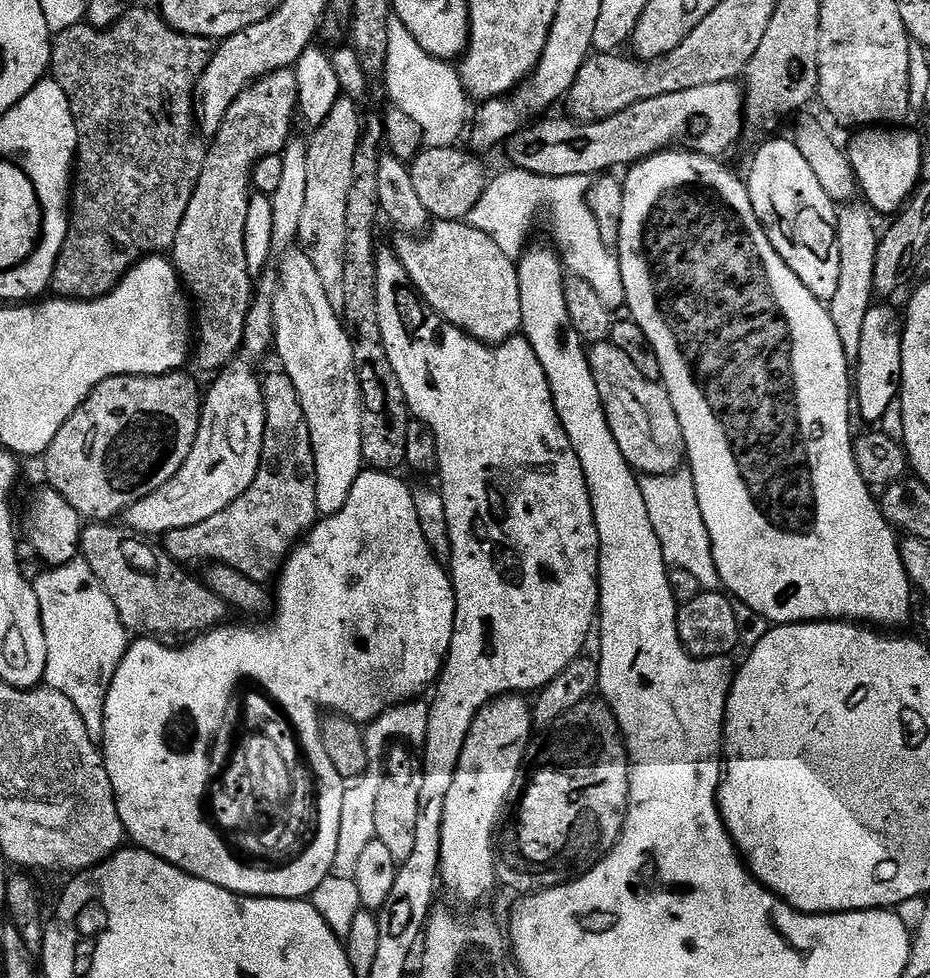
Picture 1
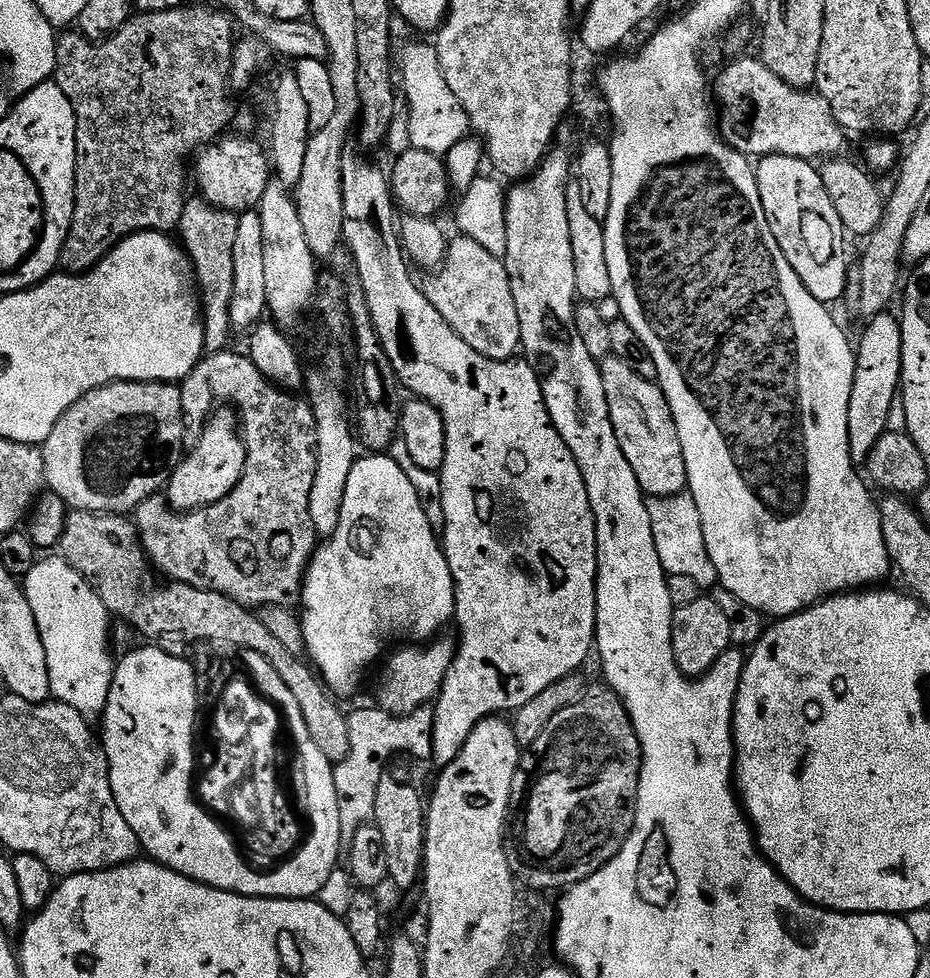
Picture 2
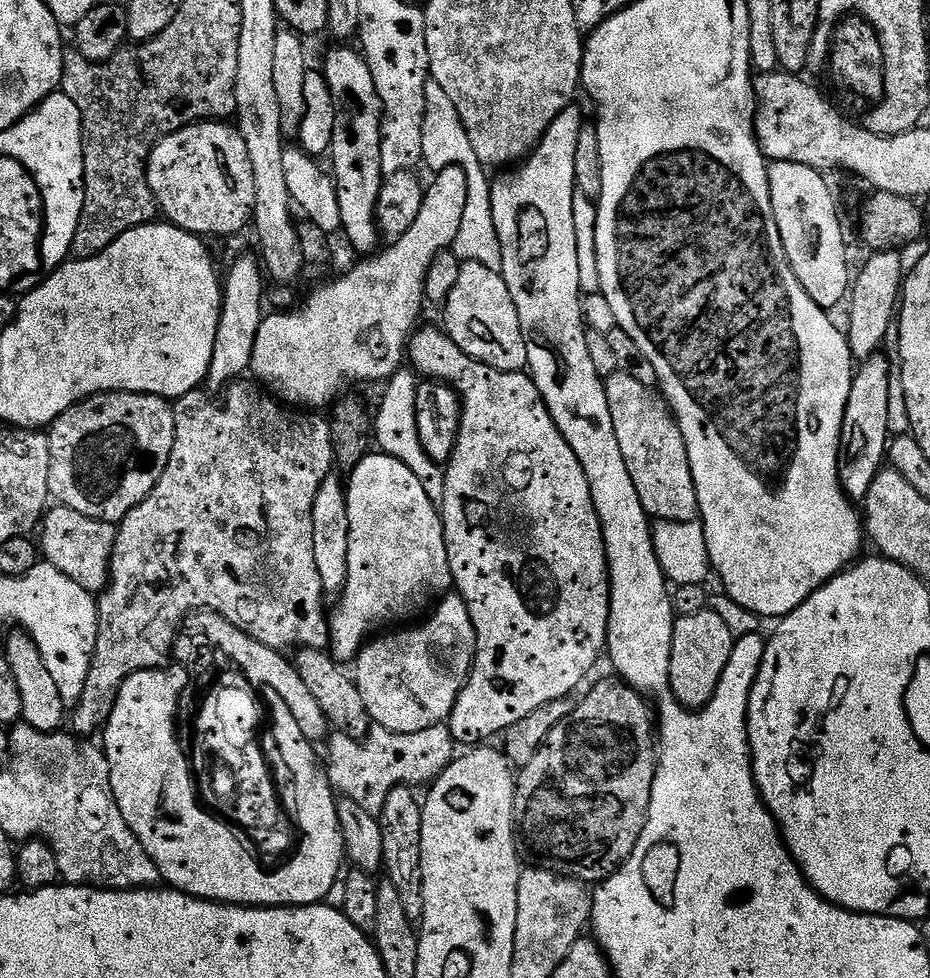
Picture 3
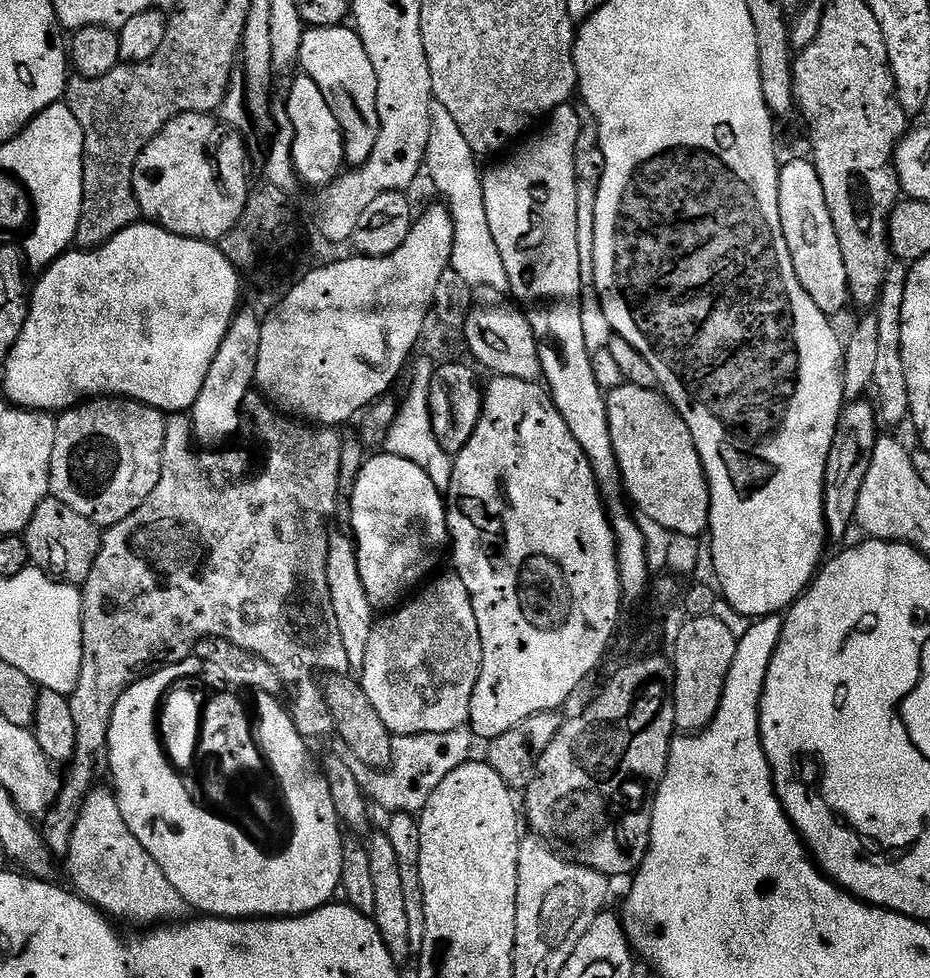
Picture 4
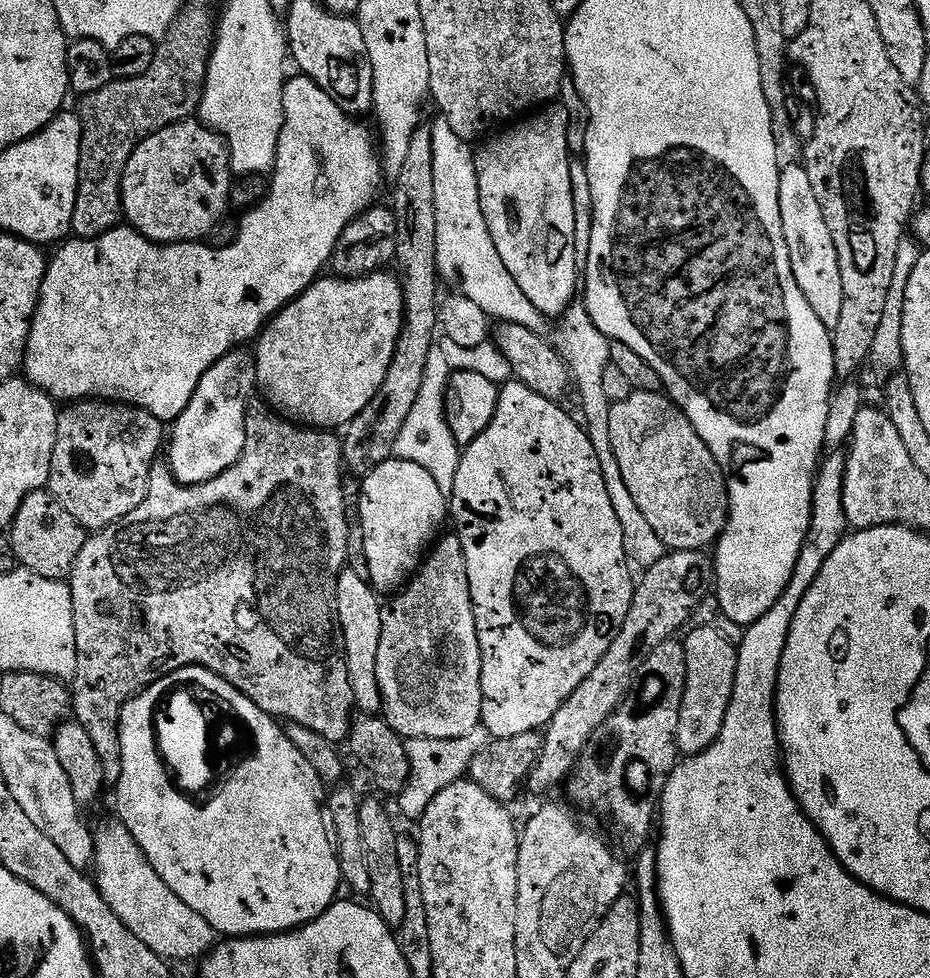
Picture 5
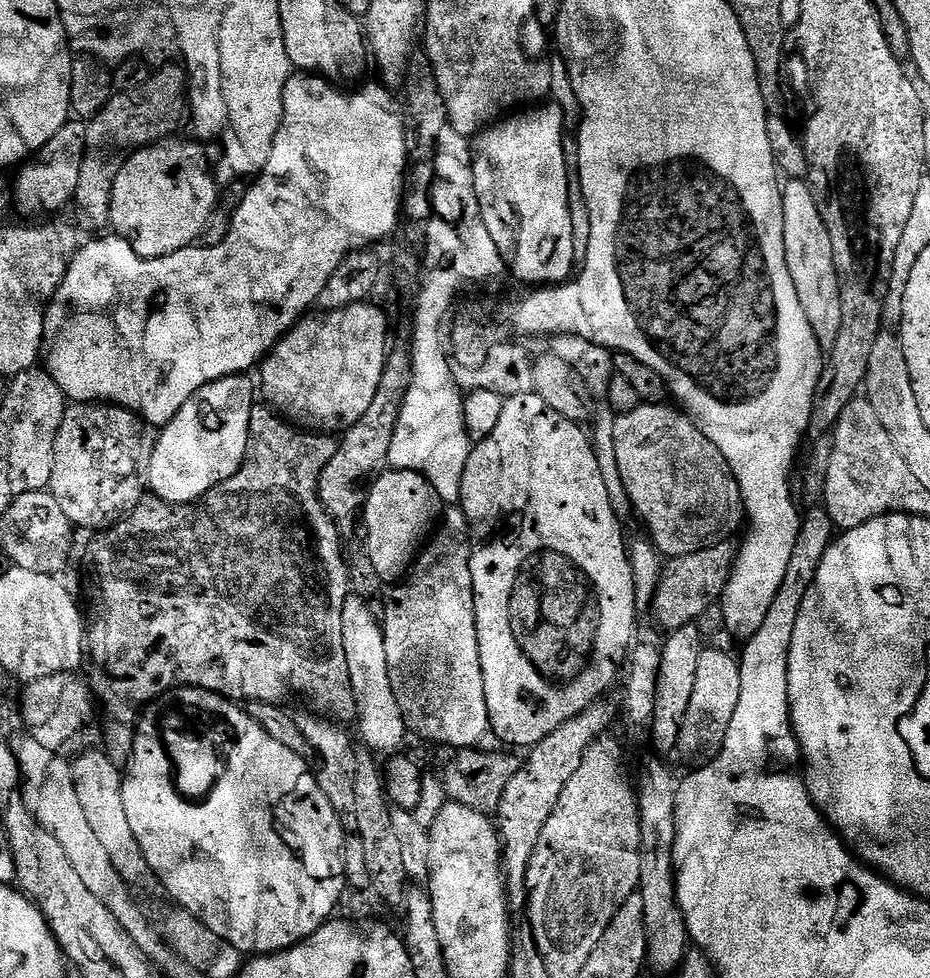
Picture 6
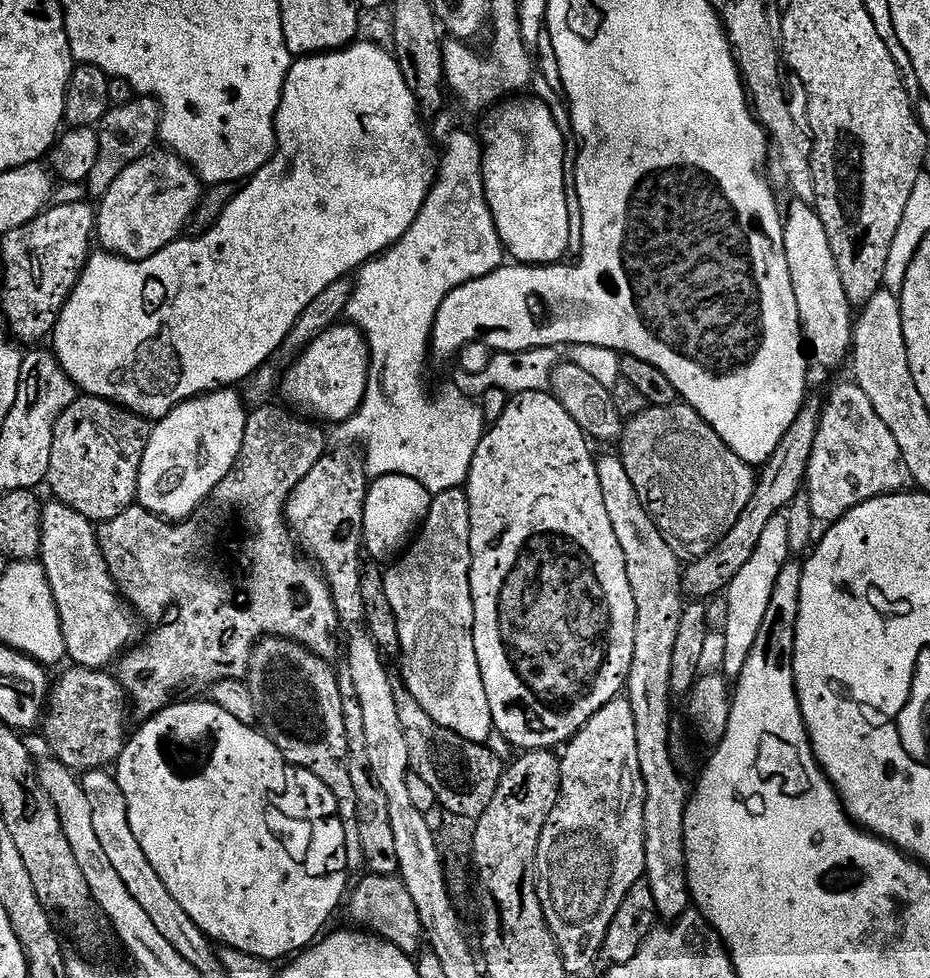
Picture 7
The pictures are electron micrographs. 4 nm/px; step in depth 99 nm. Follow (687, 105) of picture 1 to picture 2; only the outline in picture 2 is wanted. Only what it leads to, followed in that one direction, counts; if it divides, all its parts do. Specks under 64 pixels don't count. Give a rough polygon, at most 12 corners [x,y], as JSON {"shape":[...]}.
{"shape":[[760,61],[714,80],[720,137],[749,158],[836,158],[815,91]]}

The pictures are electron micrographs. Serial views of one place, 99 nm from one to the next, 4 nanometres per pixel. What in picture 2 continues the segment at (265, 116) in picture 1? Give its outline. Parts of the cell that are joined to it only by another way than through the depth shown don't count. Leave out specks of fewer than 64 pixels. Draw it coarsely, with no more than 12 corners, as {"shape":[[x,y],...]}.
{"shape":[[184,205],[178,240],[196,274],[204,351],[234,336],[237,213]]}

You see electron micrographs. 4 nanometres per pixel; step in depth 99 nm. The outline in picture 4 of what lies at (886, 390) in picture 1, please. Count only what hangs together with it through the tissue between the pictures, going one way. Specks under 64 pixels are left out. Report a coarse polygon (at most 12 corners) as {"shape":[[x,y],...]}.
{"shape":[[867,399],[841,411],[824,475],[824,522],[840,540],[878,439]]}

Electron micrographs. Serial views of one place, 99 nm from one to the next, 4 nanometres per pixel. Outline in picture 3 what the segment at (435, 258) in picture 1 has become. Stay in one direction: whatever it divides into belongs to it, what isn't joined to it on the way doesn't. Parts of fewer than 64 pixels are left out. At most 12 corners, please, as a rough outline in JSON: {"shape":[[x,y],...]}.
{"shape":[[461,263],[443,331],[470,358],[527,369],[504,277]]}

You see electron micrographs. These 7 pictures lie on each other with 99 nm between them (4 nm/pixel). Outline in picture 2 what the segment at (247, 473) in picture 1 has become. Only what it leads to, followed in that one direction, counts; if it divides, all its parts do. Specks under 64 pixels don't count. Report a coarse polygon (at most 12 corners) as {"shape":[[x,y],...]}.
{"shape":[[211,413],[166,485],[181,514],[226,498],[246,470],[242,424]]}

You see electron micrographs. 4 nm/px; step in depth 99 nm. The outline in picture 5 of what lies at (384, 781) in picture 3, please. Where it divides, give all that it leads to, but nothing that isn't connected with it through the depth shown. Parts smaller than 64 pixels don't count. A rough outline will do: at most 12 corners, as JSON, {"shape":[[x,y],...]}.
{"shape":[[479,724],[462,738],[406,742],[411,778],[398,797],[418,822],[492,744]]}

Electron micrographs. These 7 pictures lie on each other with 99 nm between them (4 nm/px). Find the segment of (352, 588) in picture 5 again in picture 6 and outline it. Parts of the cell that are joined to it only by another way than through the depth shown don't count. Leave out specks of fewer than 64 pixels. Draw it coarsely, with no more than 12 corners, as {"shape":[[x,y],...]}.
{"shape":[[349,595],[342,647],[363,747],[395,753],[406,721],[373,605]]}

